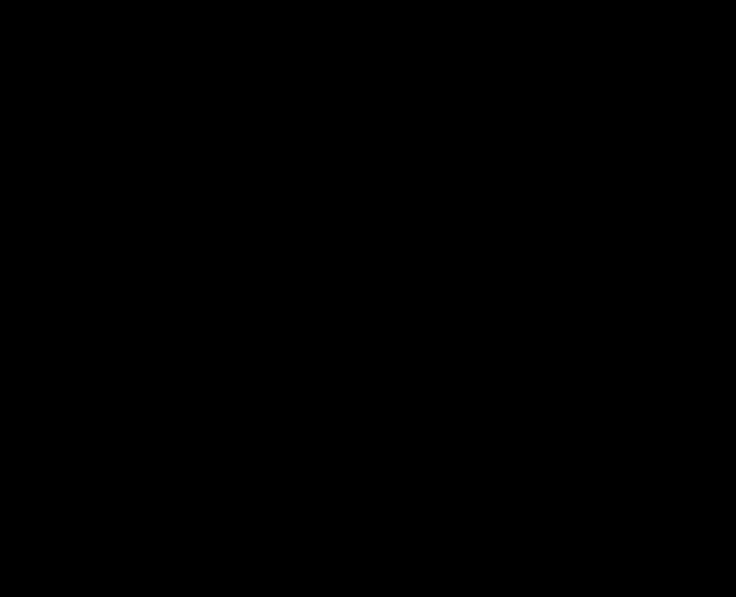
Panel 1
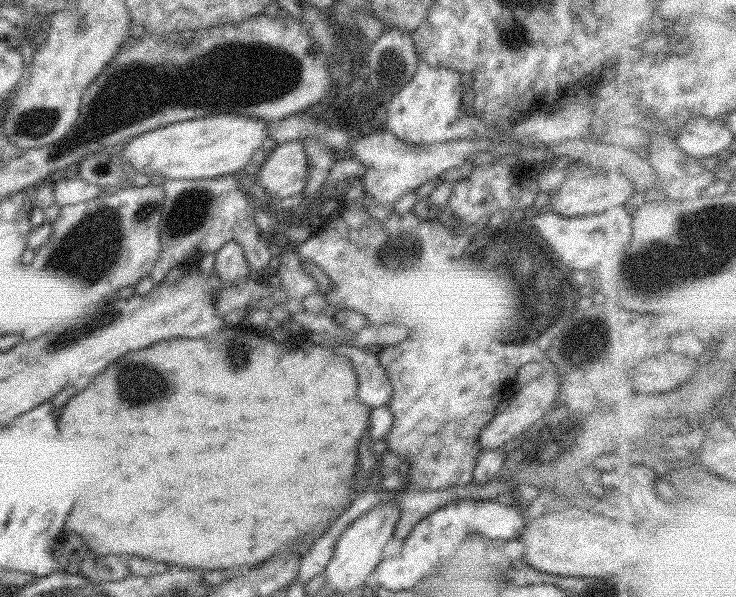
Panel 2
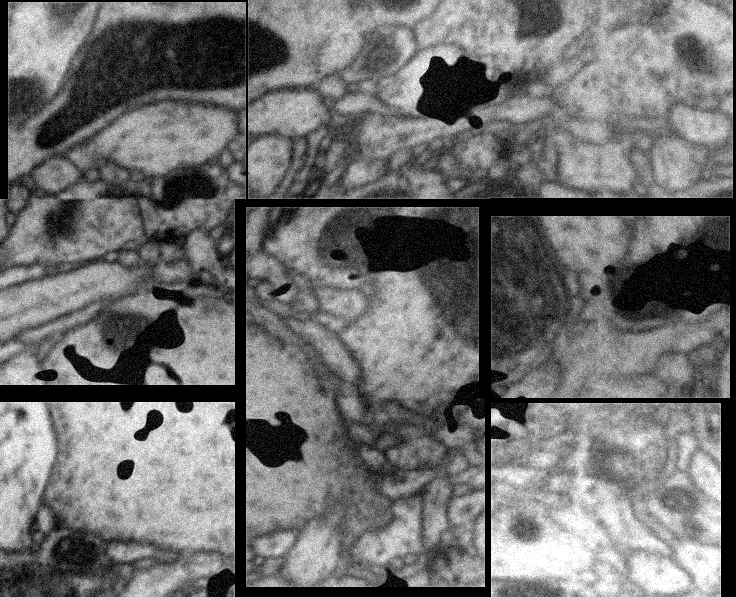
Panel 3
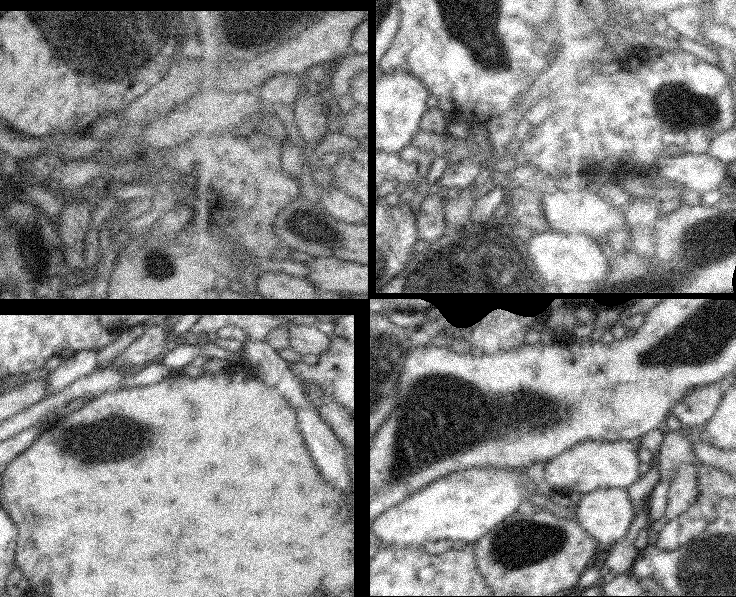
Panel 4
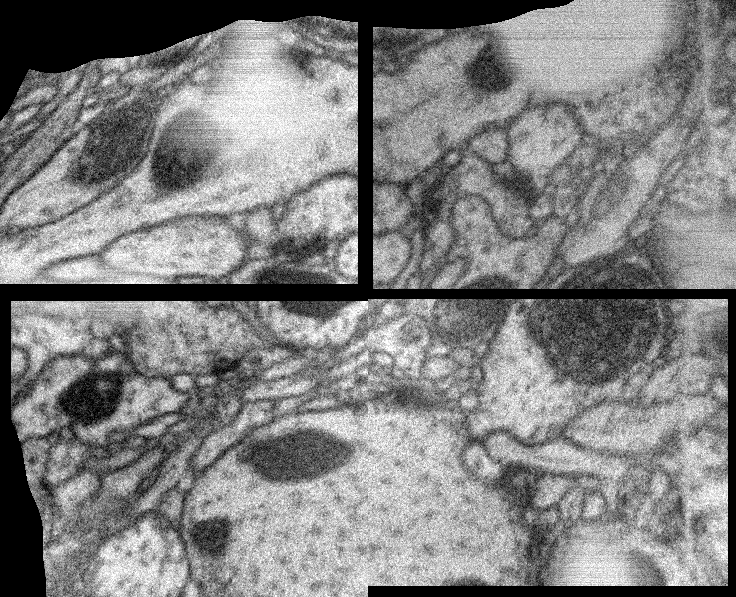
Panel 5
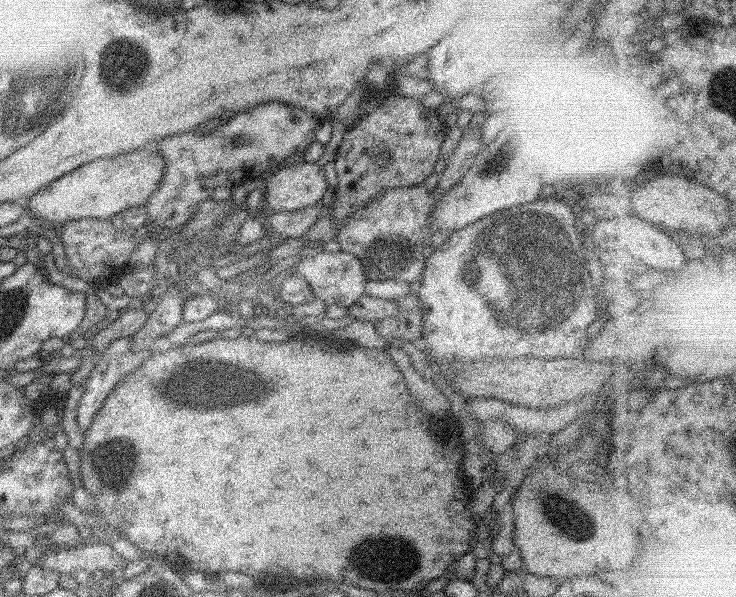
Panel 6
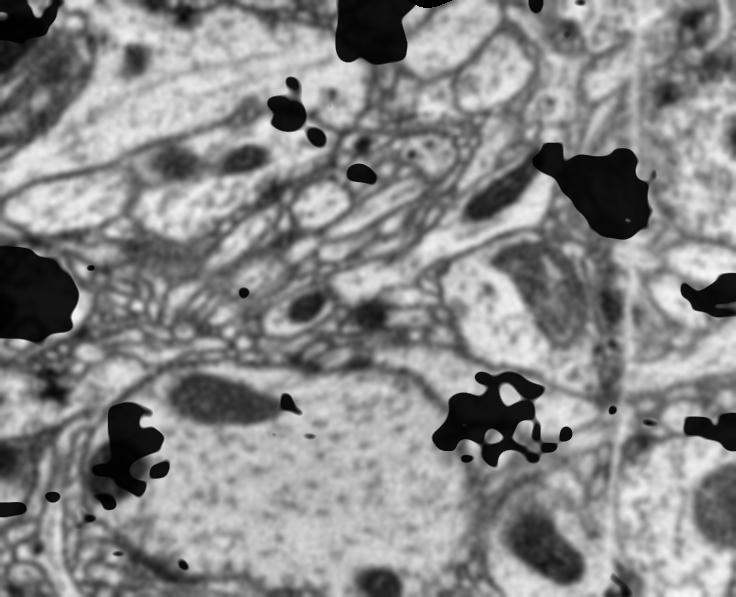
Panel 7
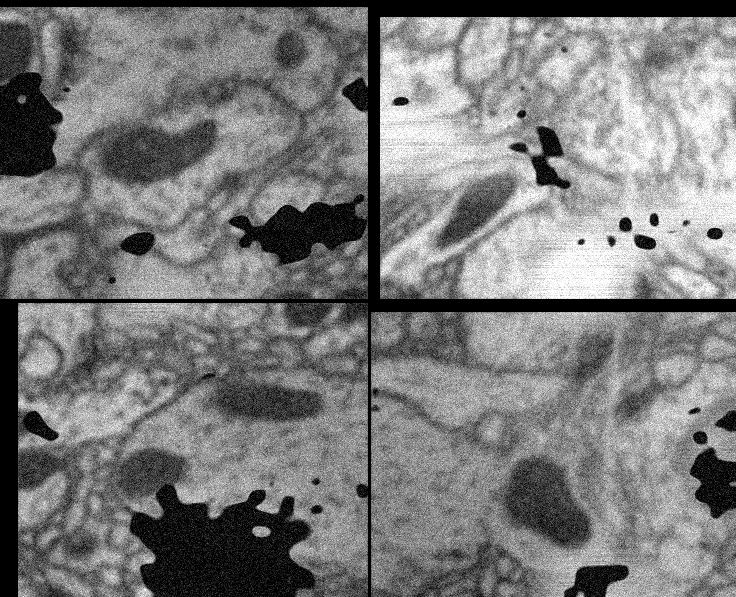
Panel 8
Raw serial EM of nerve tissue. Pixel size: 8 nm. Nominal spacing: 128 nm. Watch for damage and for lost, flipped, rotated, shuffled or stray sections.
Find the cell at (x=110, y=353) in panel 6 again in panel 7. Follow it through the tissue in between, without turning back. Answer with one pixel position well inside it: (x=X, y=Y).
(x=46, y=549)

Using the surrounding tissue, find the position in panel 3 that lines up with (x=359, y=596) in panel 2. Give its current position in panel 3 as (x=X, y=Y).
(x=330, y=568)

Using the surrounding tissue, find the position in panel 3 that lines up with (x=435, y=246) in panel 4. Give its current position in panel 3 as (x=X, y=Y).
(x=465, y=192)

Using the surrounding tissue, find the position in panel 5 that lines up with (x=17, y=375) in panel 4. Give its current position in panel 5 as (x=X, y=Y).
(x=194, y=384)

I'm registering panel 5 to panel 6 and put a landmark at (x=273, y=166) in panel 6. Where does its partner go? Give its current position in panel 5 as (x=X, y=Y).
(x=341, y=238)

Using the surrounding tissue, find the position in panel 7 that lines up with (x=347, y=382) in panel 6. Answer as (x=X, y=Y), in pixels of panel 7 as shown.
(x=346, y=398)

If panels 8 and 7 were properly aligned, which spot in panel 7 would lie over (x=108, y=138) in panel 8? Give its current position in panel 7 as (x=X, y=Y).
(x=130, y=146)

